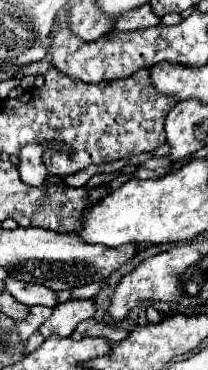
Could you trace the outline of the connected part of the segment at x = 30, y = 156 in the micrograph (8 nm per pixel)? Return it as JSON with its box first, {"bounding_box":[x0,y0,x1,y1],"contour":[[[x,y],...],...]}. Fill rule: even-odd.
{"bounding_box":[17,142,72,186],"contour":[[[31,142],[31,144],[25,144],[19,152],[19,166],[17,166],[19,176],[25,184],[43,186],[43,180],[47,178],[47,170],[45,170],[45,164],[43,164],[41,156],[47,148],[53,148],[53,150],[59,150],[59,152],[72,152],[61,142],[45,142],[45,144]]]}

